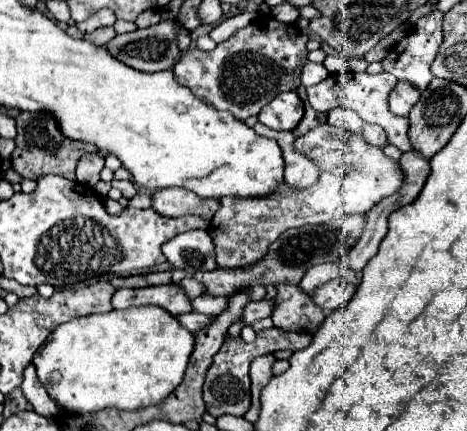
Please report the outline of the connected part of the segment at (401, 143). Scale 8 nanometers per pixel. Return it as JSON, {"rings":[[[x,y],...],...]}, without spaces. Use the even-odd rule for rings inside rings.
{"rings":[[[335,73],[329,75],[325,81],[313,85],[307,89],[307,97],[309,103],[315,111],[319,113],[327,113],[335,107],[347,107],[353,109],[361,119],[365,119],[367,123],[377,123],[385,129],[389,143],[393,143],[397,149],[401,151],[409,151],[411,145],[407,145],[407,127],[409,127],[409,119],[407,117],[399,117],[393,115],[389,111],[389,93],[393,91],[393,87],[397,85],[397,79],[393,79],[393,75],[389,73],[379,73],[379,75],[369,75],[369,73]]]}

